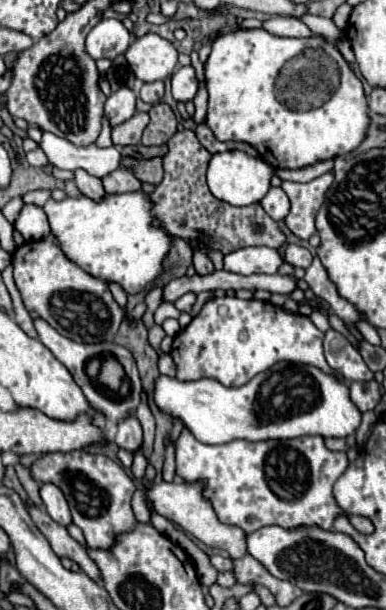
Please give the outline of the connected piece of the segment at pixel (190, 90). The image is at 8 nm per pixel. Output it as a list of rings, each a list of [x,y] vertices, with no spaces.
[[[192,65],[180,67],[174,75],[172,75],[172,97],[176,101],[188,103],[194,99],[198,91],[198,79],[196,79],[196,71]]]

